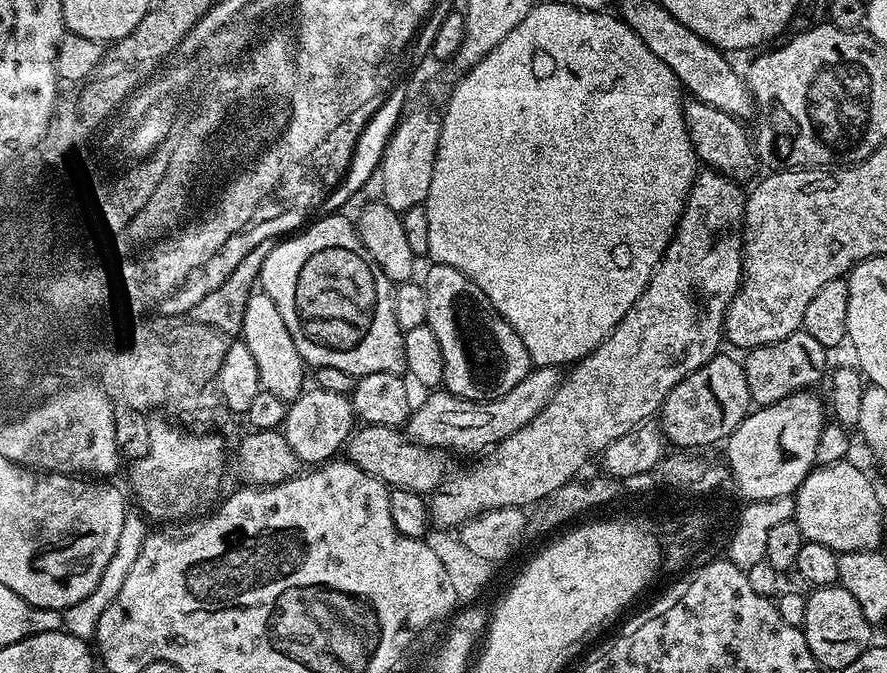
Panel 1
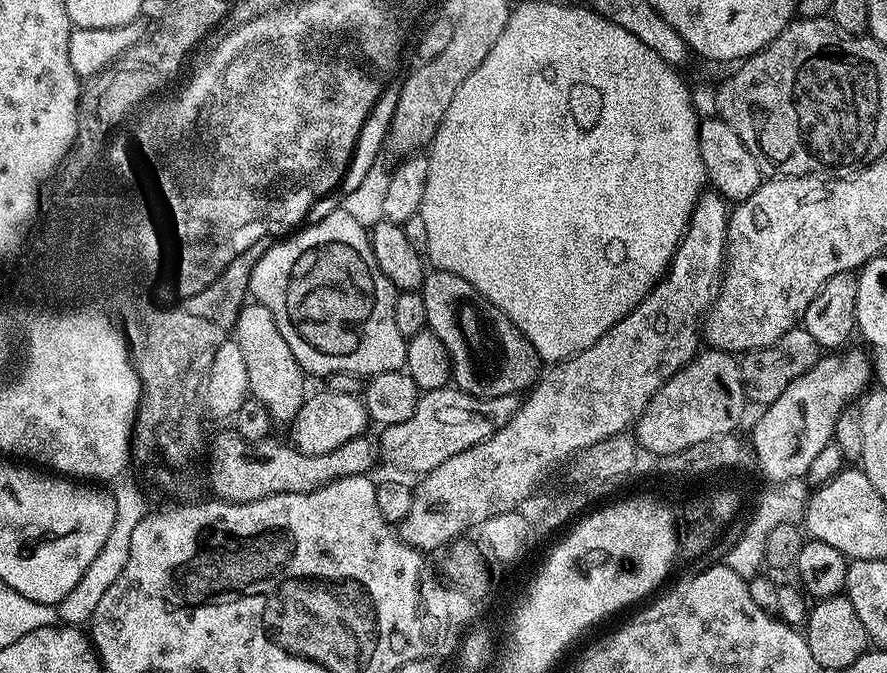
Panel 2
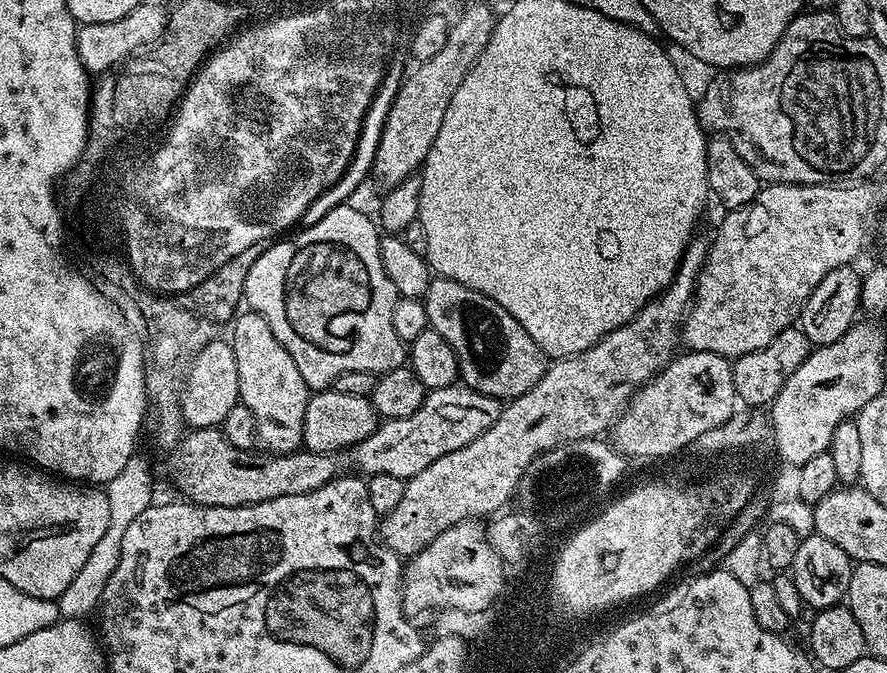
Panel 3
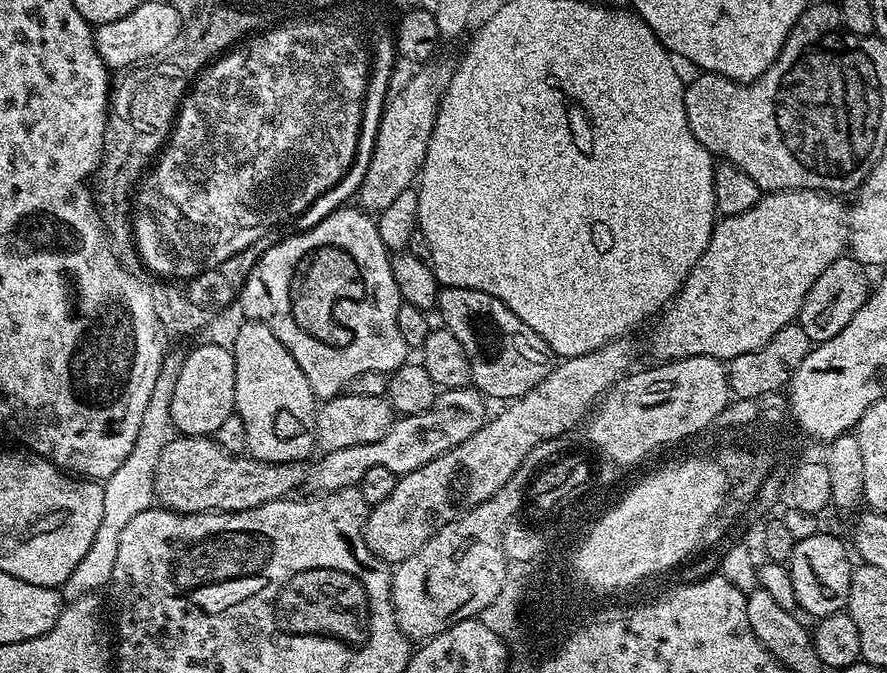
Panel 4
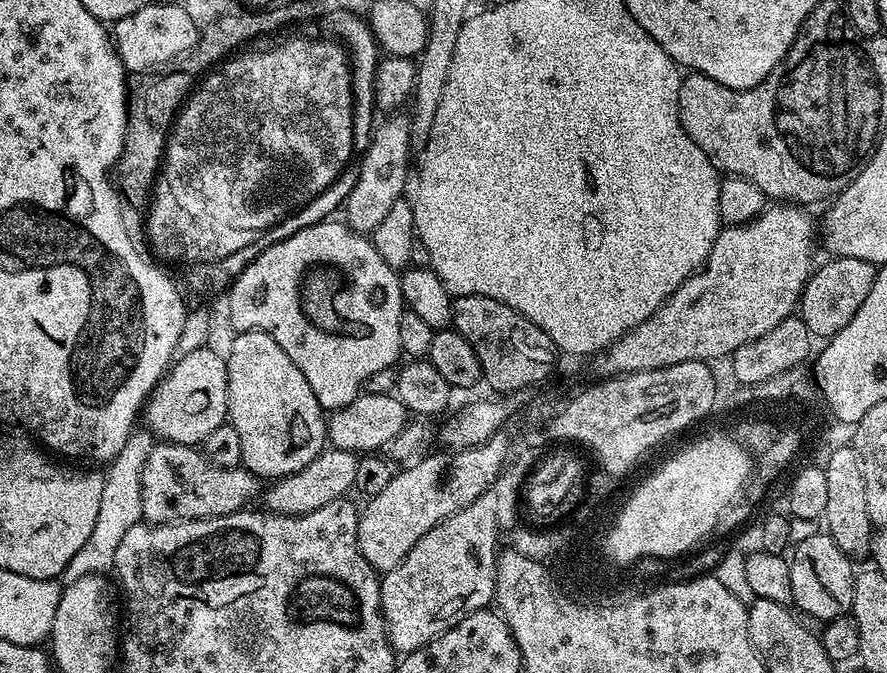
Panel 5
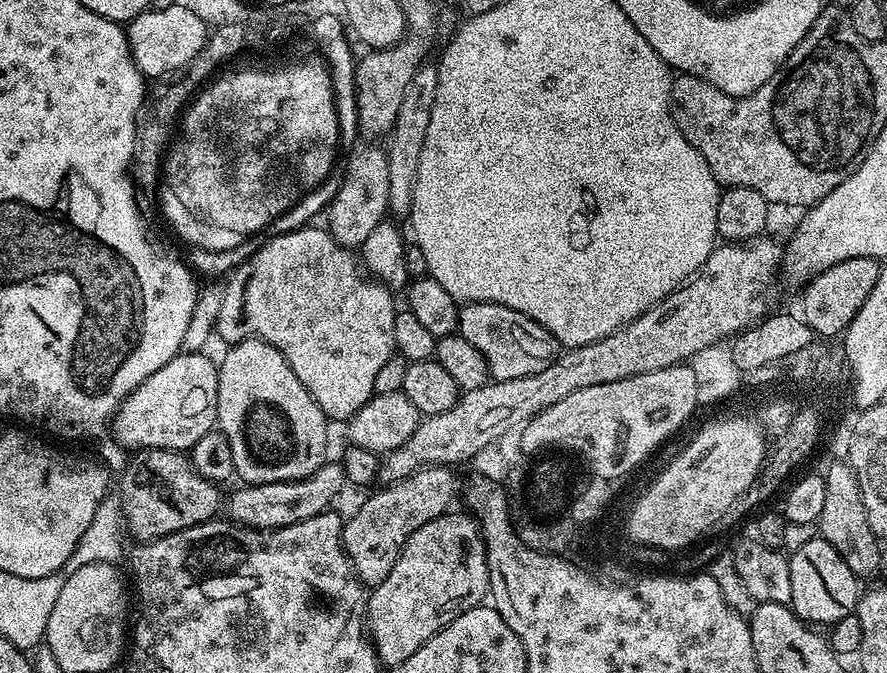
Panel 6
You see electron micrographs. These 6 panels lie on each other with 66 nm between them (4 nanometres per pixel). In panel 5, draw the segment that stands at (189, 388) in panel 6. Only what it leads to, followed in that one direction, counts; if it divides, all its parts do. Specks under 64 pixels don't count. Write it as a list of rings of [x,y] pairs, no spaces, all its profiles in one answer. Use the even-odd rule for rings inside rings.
[[[205,346],[176,362],[148,397],[142,420],[161,441],[200,446],[227,421],[228,361],[210,349]]]

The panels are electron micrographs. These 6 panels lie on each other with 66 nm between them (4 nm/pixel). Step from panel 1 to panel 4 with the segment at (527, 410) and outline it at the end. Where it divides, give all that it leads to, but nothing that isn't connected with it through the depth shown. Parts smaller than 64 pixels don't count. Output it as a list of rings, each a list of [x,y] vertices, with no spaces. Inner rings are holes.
[[[475,387],[444,390],[437,395],[436,404],[422,414],[400,416],[393,419],[390,430],[378,438],[378,442],[366,442],[366,446],[346,446],[342,450],[324,452],[321,460],[309,467],[306,488],[309,493],[323,494],[354,488],[359,485],[362,474],[374,466],[382,466],[390,470],[396,477],[426,466],[426,462],[434,462],[446,450],[454,450],[466,438],[470,438],[486,423],[484,416],[485,397]]]

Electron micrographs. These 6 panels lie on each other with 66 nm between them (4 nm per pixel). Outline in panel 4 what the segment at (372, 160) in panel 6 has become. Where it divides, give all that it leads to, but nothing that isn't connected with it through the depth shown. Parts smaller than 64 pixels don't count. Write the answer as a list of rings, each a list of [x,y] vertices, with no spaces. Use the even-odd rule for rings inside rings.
[[[428,62],[417,67],[416,72],[400,89],[389,95],[382,118],[378,122],[378,134],[374,138],[374,150],[366,178],[358,193],[358,204],[369,214],[379,214],[398,198],[407,188],[413,187],[421,164],[430,146],[430,134],[434,130],[436,115],[440,109],[440,98],[448,90],[453,65]]]

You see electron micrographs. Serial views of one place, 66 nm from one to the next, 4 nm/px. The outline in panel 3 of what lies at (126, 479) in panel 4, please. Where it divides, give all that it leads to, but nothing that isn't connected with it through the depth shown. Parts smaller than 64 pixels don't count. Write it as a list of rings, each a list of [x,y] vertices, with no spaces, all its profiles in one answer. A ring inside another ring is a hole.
[[[134,454],[122,468],[121,473],[115,476],[105,487],[107,500],[110,502],[110,525],[106,528],[106,533],[102,534],[102,539],[94,546],[90,552],[90,557],[86,558],[86,563],[79,570],[75,578],[67,586],[63,594],[57,600],[59,612],[63,619],[81,619],[87,617],[87,613],[99,605],[102,590],[105,589],[111,574],[117,569],[121,560],[122,539],[126,534],[127,527],[134,519],[142,514],[151,505],[151,490],[154,474],[150,472],[147,462]]]

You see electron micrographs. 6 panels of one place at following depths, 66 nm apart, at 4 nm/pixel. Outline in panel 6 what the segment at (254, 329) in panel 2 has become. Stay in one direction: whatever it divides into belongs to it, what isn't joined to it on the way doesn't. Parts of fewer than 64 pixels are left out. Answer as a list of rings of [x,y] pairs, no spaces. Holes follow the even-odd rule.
[[[237,340],[224,357],[218,360],[218,410],[216,428],[230,442],[230,455],[234,458],[234,470],[245,485],[269,484],[305,480],[325,463],[324,451],[328,448],[329,421],[324,411],[310,398],[306,386],[298,382],[298,374],[286,362],[286,358],[265,340]]]

